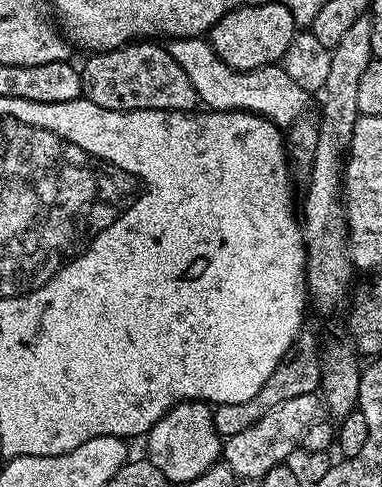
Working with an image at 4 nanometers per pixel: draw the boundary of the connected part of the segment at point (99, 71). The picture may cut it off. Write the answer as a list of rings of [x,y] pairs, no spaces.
[[[136,41],[134,43],[126,43],[123,47],[118,47],[112,51],[97,51],[86,56],[87,60],[81,63],[79,76],[81,77],[81,85],[83,86],[82,98],[93,101],[93,105],[101,105],[101,109],[113,109],[114,111],[194,111],[200,106],[199,94],[197,89],[193,89],[193,81],[189,81],[185,69],[181,69],[181,65],[177,65],[177,61],[173,61],[173,57],[167,52],[166,46],[160,45],[155,41]]]

